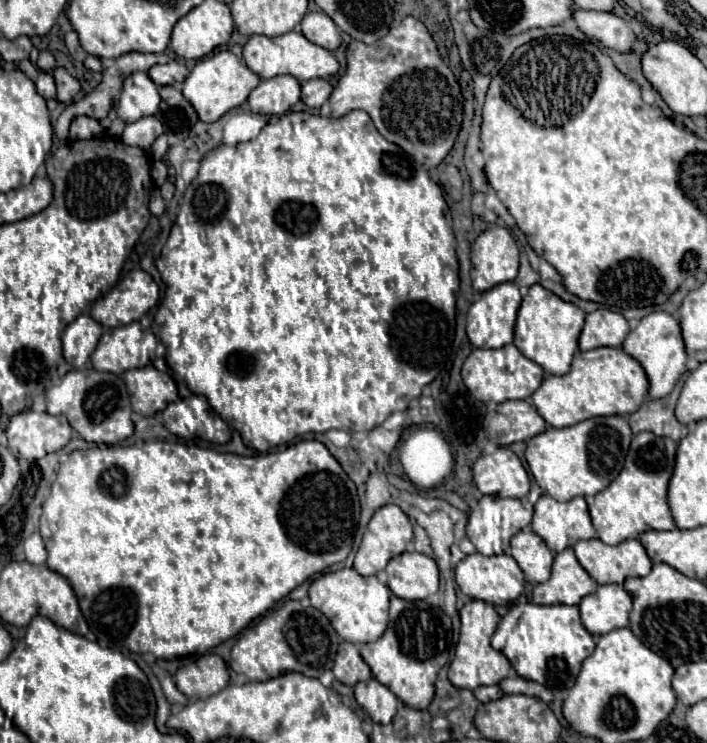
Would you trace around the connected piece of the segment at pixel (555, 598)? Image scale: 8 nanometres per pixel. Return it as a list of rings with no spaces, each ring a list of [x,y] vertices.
[[[564,549],[554,559],[550,579],[534,587],[532,601],[538,605],[578,605],[594,589],[598,589],[598,583],[582,569],[574,551]]]

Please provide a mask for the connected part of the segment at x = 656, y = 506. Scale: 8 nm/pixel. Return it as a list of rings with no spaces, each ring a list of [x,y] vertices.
[[[654,433],[634,435],[622,473],[602,493],[598,493],[590,499],[590,517],[592,517],[592,525],[596,529],[596,537],[600,541],[604,541],[606,545],[618,545],[626,539],[636,539],[646,529],[674,529],[676,527],[674,519],[670,515],[668,499],[666,499],[668,483],[670,483],[670,477],[672,477],[672,471],[674,471],[676,447],[678,445],[670,437],[658,437]]]

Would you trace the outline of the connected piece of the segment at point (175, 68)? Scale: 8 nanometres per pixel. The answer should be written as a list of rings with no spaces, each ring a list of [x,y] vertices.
[[[170,61],[166,65],[154,65],[148,71],[148,75],[156,85],[172,85],[176,89],[182,89],[182,83],[188,75],[188,69],[178,61]]]

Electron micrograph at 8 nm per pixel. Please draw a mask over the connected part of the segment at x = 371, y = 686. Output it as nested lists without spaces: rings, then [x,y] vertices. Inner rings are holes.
[[[376,679],[358,683],[354,687],[354,697],[356,697],[358,705],[364,711],[368,711],[368,715],[372,717],[374,723],[388,725],[392,721],[392,717],[396,715],[398,699],[394,697],[394,693],[390,693],[390,689],[386,689]]]

